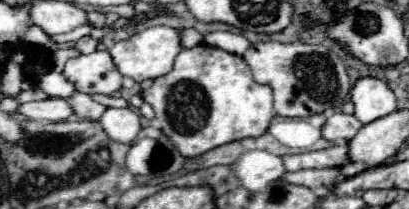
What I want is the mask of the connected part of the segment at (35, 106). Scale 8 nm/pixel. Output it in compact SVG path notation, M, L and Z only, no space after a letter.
M46 99L46 101L32 101L20 103L16 113L32 119L32 121L66 121L72 117L72 109L68 103L60 99Z

